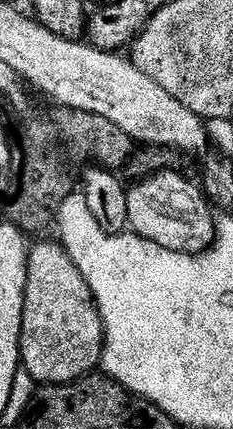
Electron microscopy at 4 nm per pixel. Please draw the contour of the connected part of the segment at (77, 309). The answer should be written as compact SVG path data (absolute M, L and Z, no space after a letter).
M61 241L31 245L26 255L26 295L20 332L21 369L47 386L73 384L97 371L106 333L92 292Z

